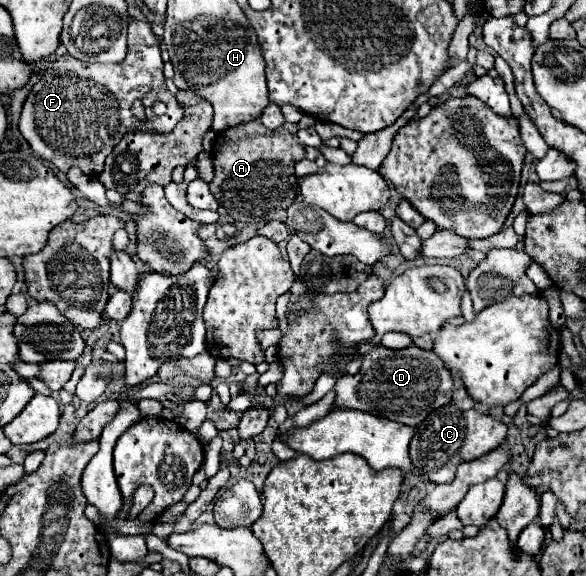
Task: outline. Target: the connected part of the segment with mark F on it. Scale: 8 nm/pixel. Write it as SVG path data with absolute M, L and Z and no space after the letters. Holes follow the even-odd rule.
M130 21L128 25L128 53L120 63L86 63L80 59L72 59L70 53L64 53L56 59L40 77L40 81L32 87L30 95L24 101L22 115L18 121L18 129L22 137L28 141L32 151L48 161L62 173L68 173L72 167L78 167L84 175L98 175L104 169L104 159L112 153L116 143L128 131L152 131L158 135L168 135L184 117L184 107L176 101L176 97L166 89L164 83L164 61L160 57L160 37L152 31L148 21ZM156 101L166 103L168 111L164 115L154 115L152 105Z

